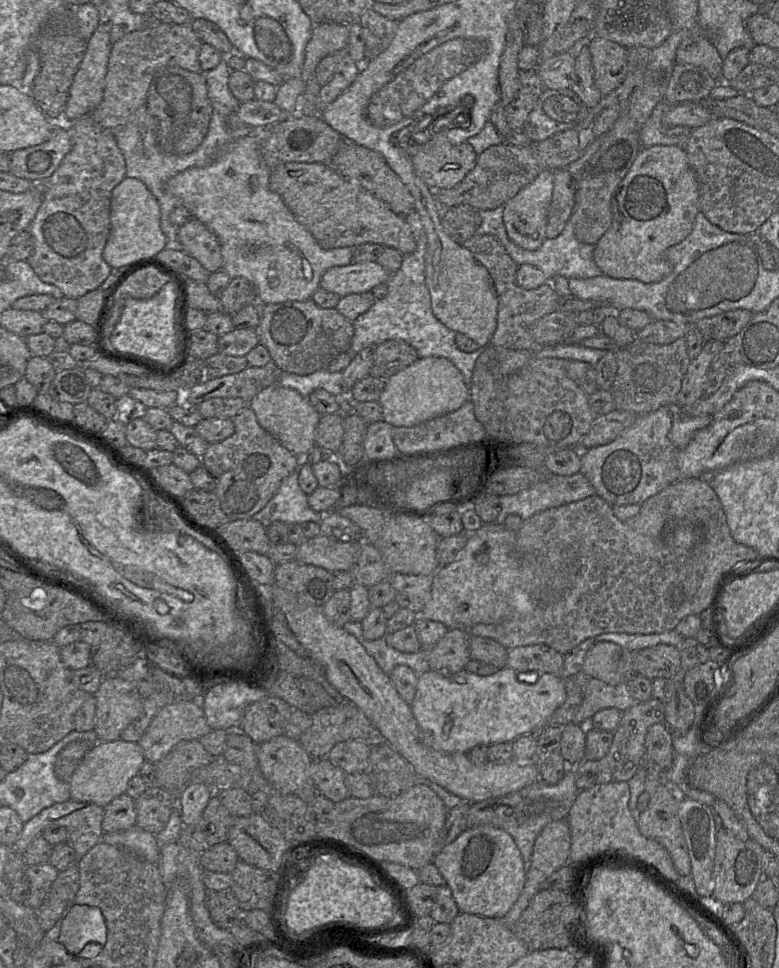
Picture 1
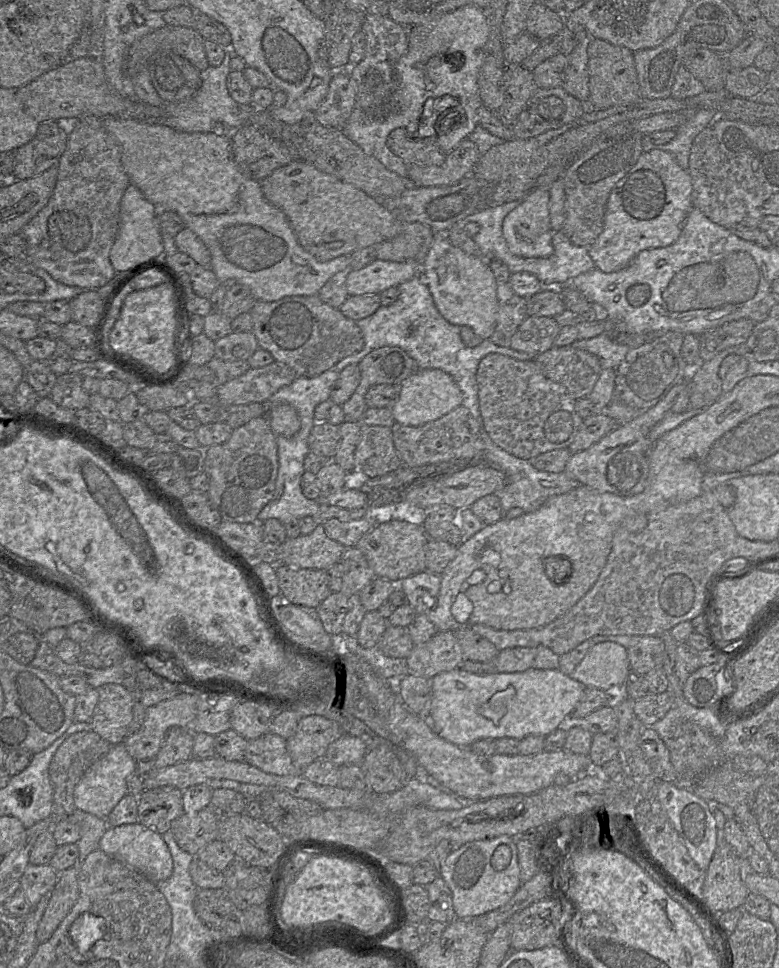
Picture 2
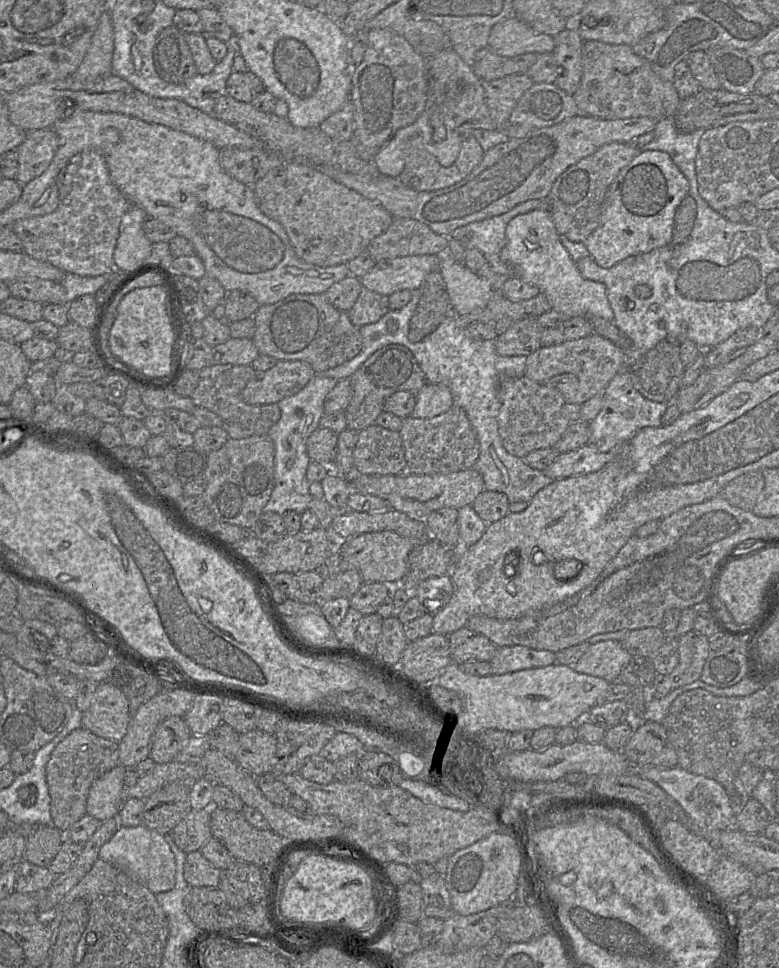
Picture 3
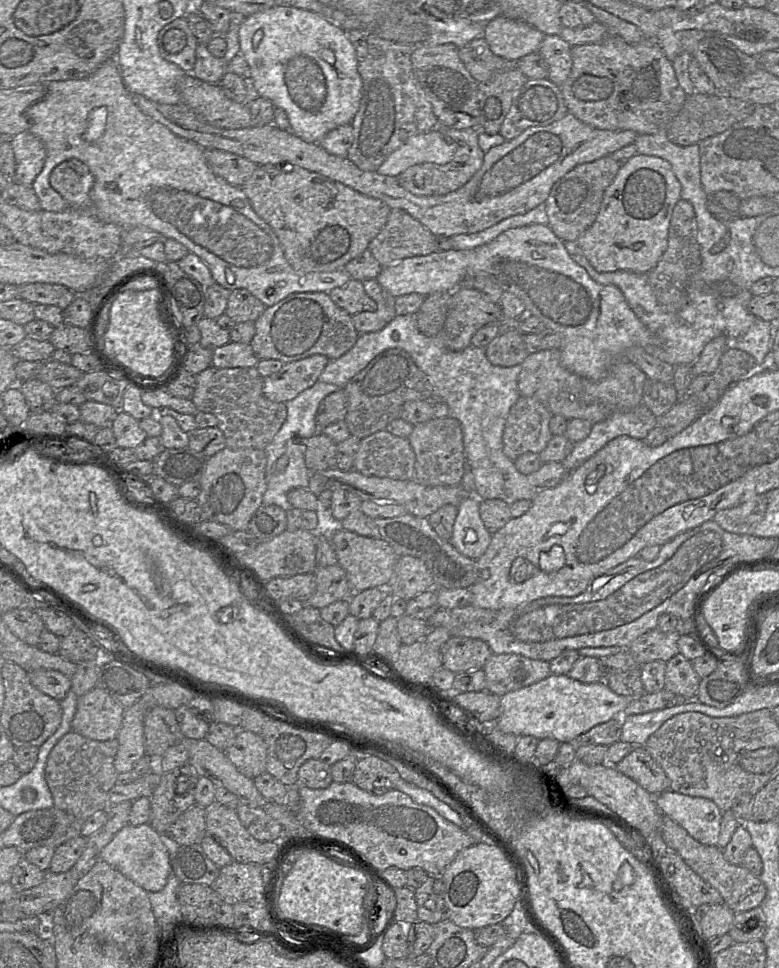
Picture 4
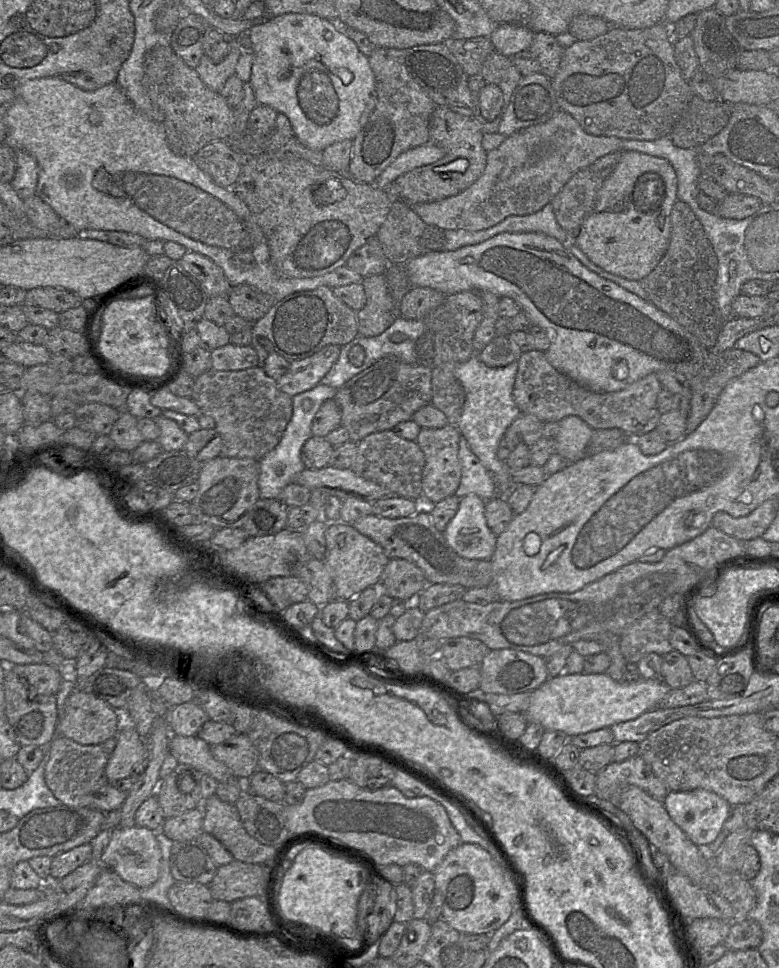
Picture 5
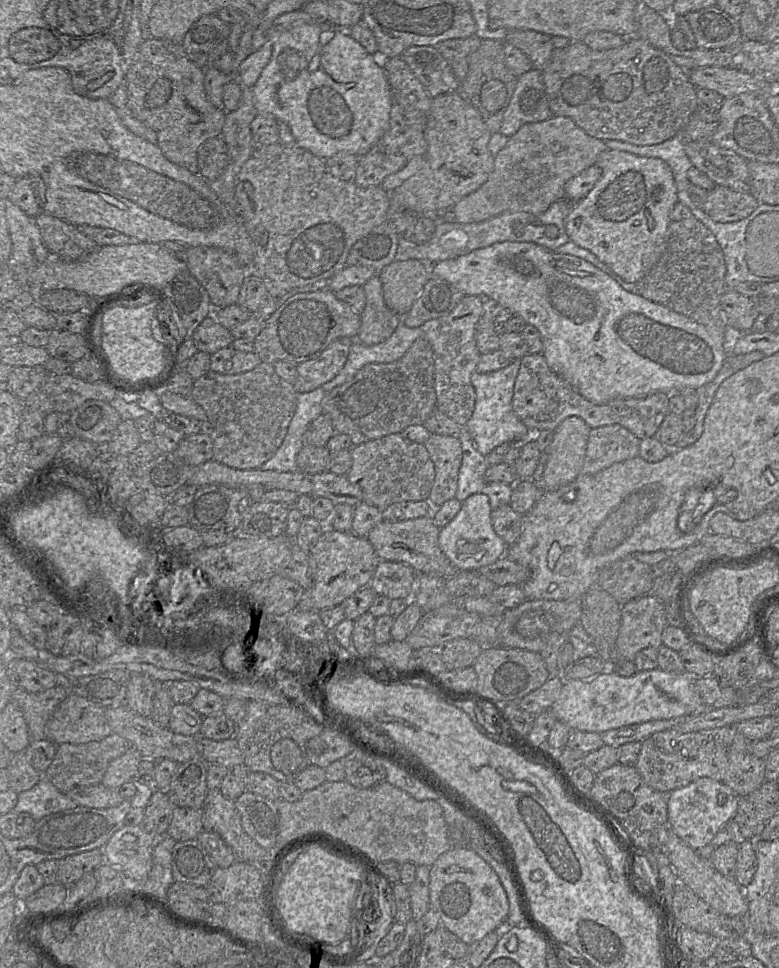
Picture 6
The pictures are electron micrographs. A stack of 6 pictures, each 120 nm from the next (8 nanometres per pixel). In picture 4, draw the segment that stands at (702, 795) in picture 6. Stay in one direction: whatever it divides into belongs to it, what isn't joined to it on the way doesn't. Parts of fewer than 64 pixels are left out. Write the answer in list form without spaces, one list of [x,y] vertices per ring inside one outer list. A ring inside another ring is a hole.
[[[668,789],[655,797],[655,803],[696,841],[717,846],[722,812],[717,805],[703,797],[693,797]]]

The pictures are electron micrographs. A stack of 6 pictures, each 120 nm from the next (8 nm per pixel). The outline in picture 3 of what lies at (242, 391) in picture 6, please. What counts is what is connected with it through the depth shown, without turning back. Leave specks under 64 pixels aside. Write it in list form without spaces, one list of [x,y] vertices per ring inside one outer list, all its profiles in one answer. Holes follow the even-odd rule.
[[[214,363],[199,372],[199,383],[190,396],[195,407],[203,407],[217,414],[222,420],[222,427],[230,439],[242,439],[250,436],[267,435],[270,428],[280,419],[281,410],[277,403],[264,405],[250,405],[243,401],[242,391],[255,376],[252,365],[232,365]]]

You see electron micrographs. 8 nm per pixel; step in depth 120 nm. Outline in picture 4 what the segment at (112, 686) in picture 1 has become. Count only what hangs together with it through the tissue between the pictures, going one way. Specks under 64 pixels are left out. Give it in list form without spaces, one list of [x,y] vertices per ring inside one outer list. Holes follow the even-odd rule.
[[[94,687],[78,696],[72,731],[91,740],[117,738],[122,725],[124,707],[106,691]]]

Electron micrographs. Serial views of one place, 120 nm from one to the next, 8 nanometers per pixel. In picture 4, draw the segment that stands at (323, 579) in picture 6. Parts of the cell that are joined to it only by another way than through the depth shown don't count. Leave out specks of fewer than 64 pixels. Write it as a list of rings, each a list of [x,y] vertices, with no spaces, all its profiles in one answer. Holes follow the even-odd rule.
[[[342,528],[336,530],[330,541],[337,555],[337,564],[347,574],[351,594],[370,588],[387,587],[399,557],[386,541],[361,536]]]

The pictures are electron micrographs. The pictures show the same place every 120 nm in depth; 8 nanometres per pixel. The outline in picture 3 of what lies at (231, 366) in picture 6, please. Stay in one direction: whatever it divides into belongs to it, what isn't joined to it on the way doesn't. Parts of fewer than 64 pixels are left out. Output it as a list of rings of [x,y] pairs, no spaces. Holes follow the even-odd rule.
[[[230,337],[224,343],[214,346],[214,362],[219,364],[251,365],[258,355],[251,338]]]

